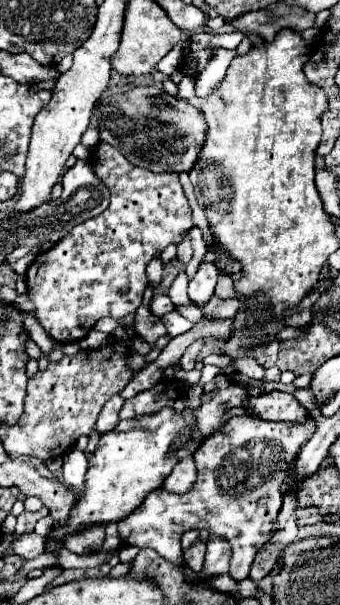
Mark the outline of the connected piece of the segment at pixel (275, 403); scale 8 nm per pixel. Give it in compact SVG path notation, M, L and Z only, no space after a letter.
M273 390L263 396L251 396L245 402L247 414L253 414L261 420L269 422L297 422L307 420L307 410L293 398L293 394L285 394Z

